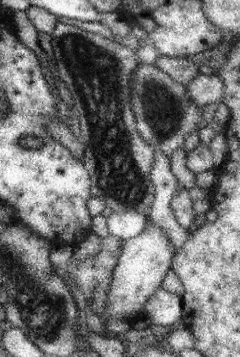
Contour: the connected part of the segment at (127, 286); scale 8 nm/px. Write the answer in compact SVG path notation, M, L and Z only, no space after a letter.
M153 222L147 224L138 237L123 241L120 257L111 273L109 293L105 301L105 319L102 321L120 319L131 323L135 314L139 316L145 303L161 288L166 272L172 268L174 256L165 231Z

